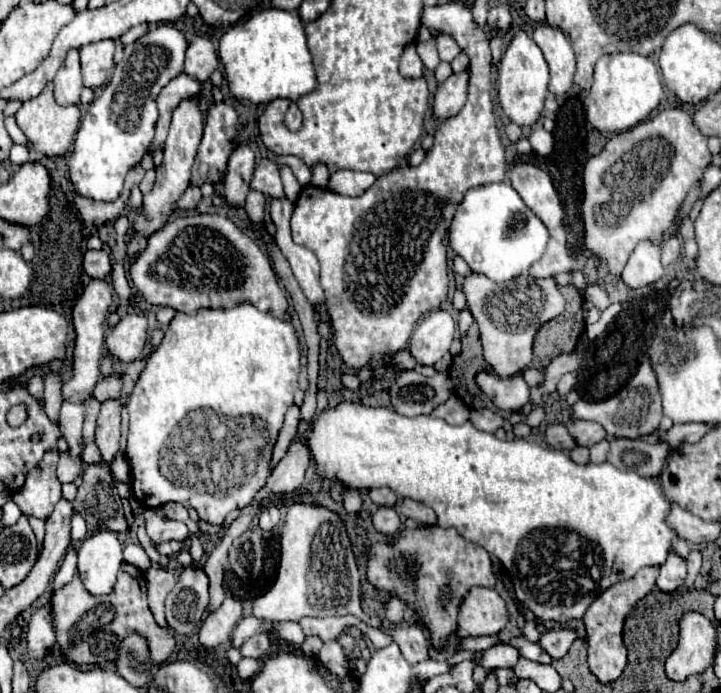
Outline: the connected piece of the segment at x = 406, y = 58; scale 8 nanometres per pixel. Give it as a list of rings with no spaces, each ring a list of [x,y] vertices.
[[[411,42],[405,46],[403,50],[403,56],[401,56],[401,66],[399,66],[399,72],[405,76],[405,78],[417,78],[423,74],[423,62],[417,54],[417,44]]]

